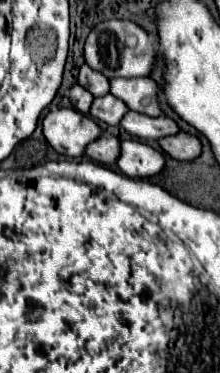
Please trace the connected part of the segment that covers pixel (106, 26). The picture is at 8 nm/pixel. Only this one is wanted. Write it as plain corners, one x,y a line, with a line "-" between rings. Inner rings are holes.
107,20
97,24
89,32
83,56
91,68
103,72
107,78
149,76
155,64
155,36
147,34
143,28
139,28
129,20

